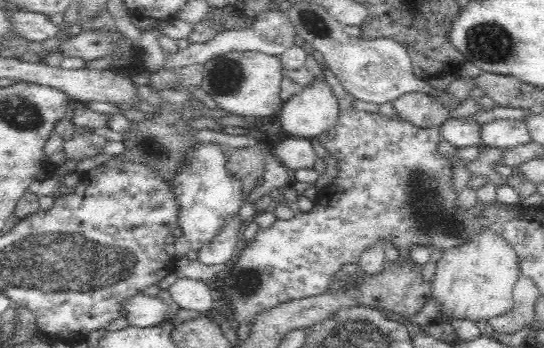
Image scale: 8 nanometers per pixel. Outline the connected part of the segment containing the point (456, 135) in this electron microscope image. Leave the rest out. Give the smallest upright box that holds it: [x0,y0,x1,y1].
[440,115,483,149]

